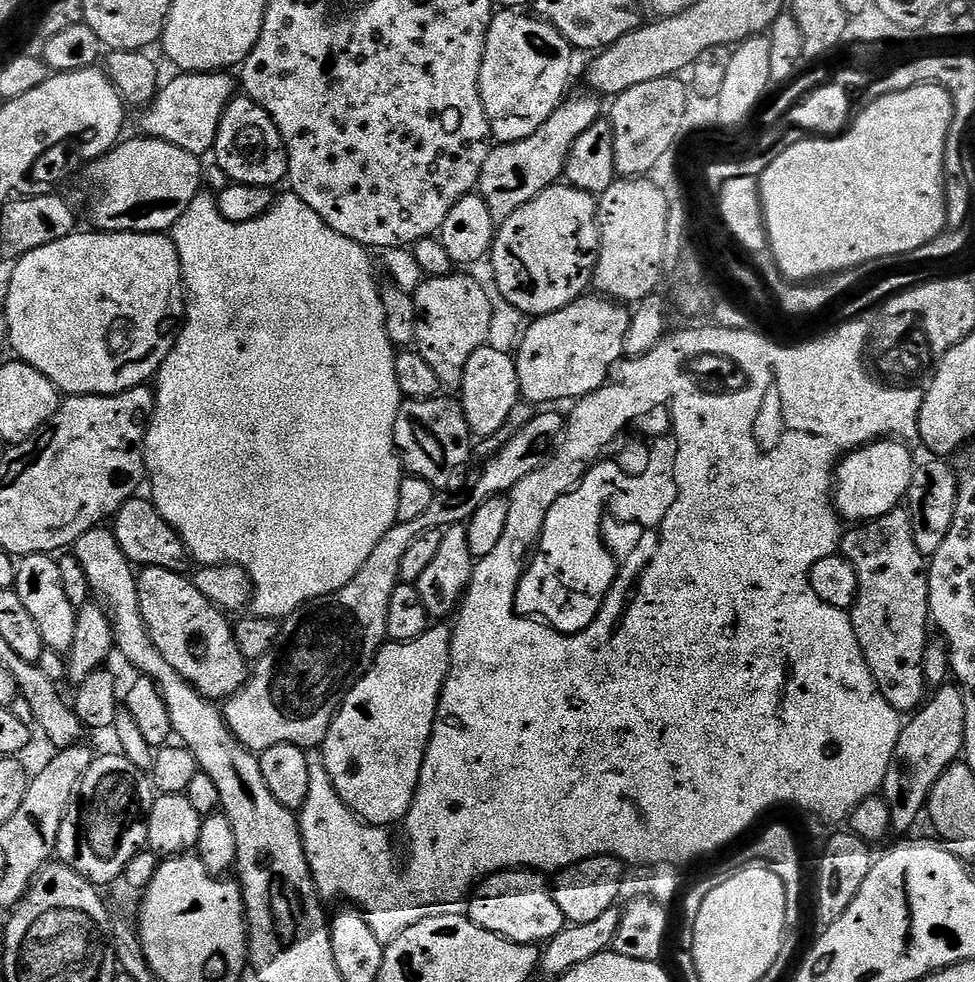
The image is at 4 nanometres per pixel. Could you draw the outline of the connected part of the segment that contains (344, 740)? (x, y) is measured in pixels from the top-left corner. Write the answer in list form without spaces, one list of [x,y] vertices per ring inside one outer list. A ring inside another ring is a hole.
[[[444,622],[433,623],[418,638],[385,643],[366,674],[356,681],[336,709],[322,745],[324,769],[342,802],[365,823],[388,828],[408,815],[434,730],[440,695],[451,668],[452,628]]]

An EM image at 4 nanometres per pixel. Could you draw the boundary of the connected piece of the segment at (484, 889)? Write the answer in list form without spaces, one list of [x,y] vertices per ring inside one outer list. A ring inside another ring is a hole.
[[[526,868],[493,872],[485,876],[474,888],[475,920],[519,944],[548,941],[566,927],[566,919],[549,882],[547,884],[540,876],[543,875],[539,871]]]

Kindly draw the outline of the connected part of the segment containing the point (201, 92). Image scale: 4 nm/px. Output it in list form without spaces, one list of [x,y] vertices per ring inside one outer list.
[[[224,70],[176,74],[165,88],[163,85],[157,91],[155,98],[141,111],[145,112],[140,116],[139,131],[143,135],[182,146],[182,150],[198,157],[203,157],[204,152],[211,153],[216,147],[216,135],[222,122],[222,114],[234,98],[232,80],[228,75]]]

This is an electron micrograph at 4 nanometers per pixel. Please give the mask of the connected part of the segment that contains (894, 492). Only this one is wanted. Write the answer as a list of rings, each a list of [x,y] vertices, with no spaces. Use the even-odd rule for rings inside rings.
[[[878,438],[853,449],[839,461],[834,476],[834,506],[845,521],[873,520],[899,507],[916,465],[907,448],[899,439]]]

